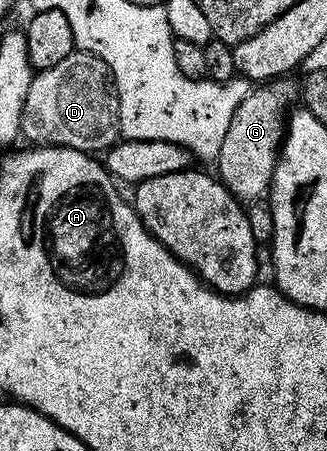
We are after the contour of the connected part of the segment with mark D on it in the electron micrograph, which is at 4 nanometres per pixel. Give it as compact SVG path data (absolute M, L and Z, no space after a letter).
M76 50L53 69L38 72L32 89L29 90L28 100L25 101L22 138L28 139L31 142L28 144L35 147L64 147L88 153L106 153L120 142L119 97L105 61L101 61L96 55Z

